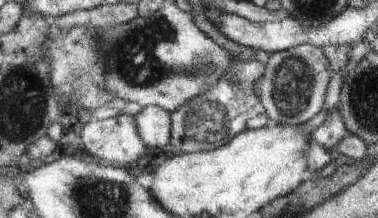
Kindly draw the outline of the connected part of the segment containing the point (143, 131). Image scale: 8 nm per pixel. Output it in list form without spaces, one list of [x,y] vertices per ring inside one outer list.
[[[145,106],[134,117],[136,122],[136,132],[140,136],[140,140],[150,146],[154,152],[154,148],[162,148],[166,144],[170,144],[172,140],[172,120],[170,120],[170,112],[159,106]]]

